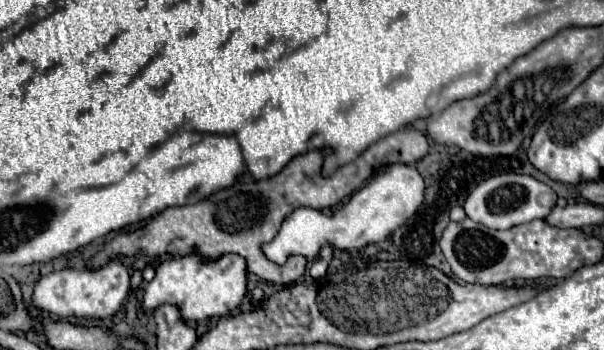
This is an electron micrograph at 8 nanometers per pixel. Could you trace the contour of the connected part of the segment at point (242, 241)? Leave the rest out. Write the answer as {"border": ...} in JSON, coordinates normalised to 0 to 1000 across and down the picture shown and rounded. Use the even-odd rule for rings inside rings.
{"border":[[[661,371],[654,383],[644,383],[631,400],[624,400],[618,417],[611,417],[594,451],[588,451],[581,469],[565,474],[551,503],[535,509],[531,503],[531,469],[538,440],[545,429],[518,429],[502,446],[485,451],[459,503],[435,514],[435,520],[419,520],[419,526],[389,526],[386,537],[363,543],[349,566],[326,577],[326,583],[310,583],[310,589],[286,589],[270,600],[267,611],[253,617],[250,629],[224,657],[224,663],[207,663],[194,669],[167,720],[161,720],[147,749],[144,766],[164,771],[174,760],[174,749],[184,743],[184,731],[200,737],[200,731],[270,731],[270,726],[290,726],[290,731],[313,731],[313,720],[326,714],[336,743],[359,743],[373,726],[396,726],[409,743],[409,777],[435,794],[439,806],[459,811],[459,817],[478,817],[488,811],[502,777],[508,743],[498,731],[478,737],[472,760],[459,760],[439,737],[432,720],[435,691],[449,691],[455,669],[465,651],[469,623],[498,589],[535,600],[561,583],[568,566],[578,566],[588,543],[594,543],[611,509],[614,491],[627,474],[641,469],[687,469],[694,463],[710,429],[707,394],[690,377],[690,371]]]}

